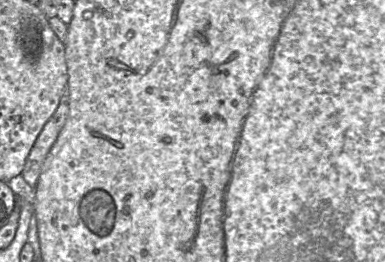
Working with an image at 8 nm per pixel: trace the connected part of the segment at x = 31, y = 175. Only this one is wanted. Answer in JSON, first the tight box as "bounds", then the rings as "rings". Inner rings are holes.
{"bounds":[22,89,69,188],"rings":[[[66,89],[52,117],[45,123],[26,159],[22,180],[35,188],[43,162],[56,141],[69,114],[69,94]]]}

